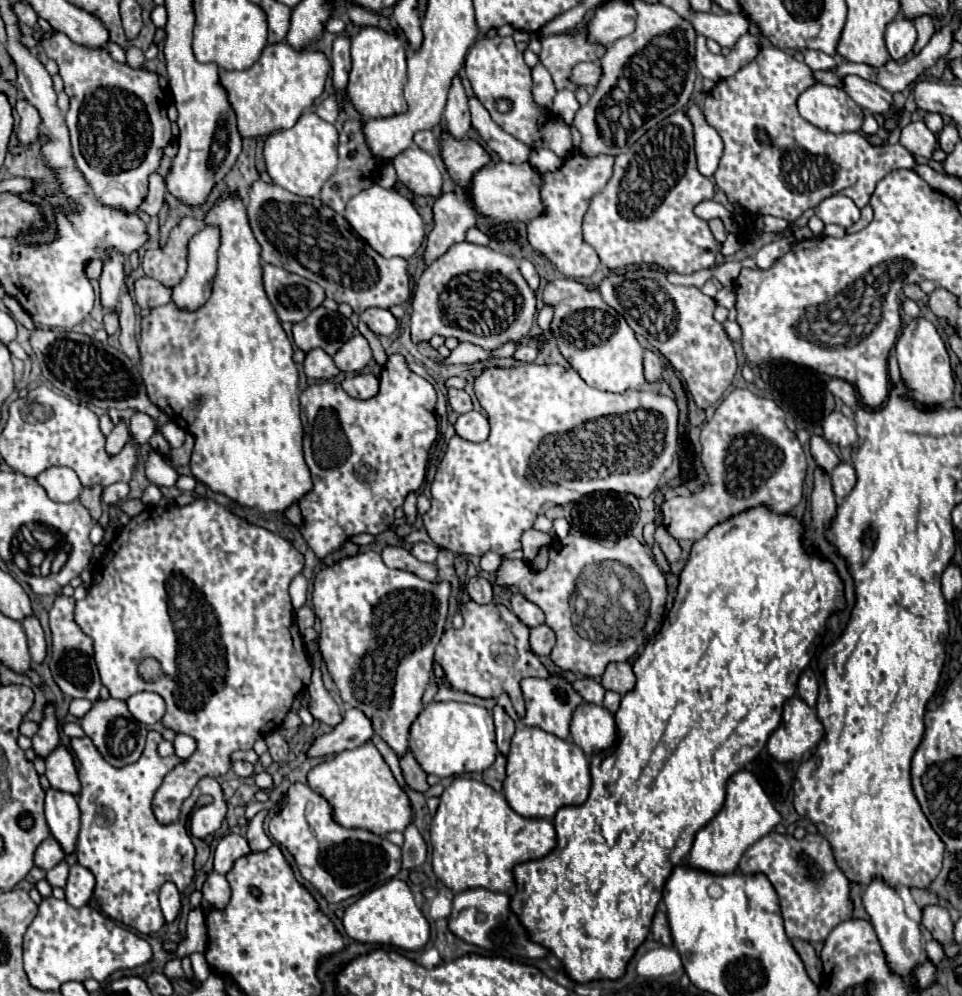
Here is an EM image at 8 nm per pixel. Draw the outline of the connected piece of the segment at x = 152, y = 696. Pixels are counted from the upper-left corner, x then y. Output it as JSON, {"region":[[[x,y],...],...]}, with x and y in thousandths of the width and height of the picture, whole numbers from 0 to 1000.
{"region":[[[143,695],[143,697],[135,699],[131,703],[131,707],[133,707],[133,713],[137,715],[137,719],[154,729],[164,725],[173,715],[168,699],[162,695]]]}

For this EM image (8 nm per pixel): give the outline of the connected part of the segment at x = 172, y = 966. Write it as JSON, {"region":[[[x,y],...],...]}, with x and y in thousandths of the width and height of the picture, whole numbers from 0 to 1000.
{"region":[[[179,962],[179,964],[170,970],[170,978],[173,978],[175,982],[189,982],[189,984],[193,984],[193,978],[191,978],[191,974],[189,974],[189,970],[187,970],[187,962]]]}

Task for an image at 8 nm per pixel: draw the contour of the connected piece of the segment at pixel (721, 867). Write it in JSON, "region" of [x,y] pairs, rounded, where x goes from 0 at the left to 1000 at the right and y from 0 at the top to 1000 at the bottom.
{"region":[[[765,775],[757,783],[757,793],[755,793],[755,805],[751,813],[746,815],[744,821],[740,821],[726,837],[721,843],[721,849],[717,853],[713,869],[738,876],[738,878],[761,878],[767,871],[767,865],[773,857],[773,853],[788,845],[792,839],[802,835],[807,827],[811,825],[811,817],[805,813],[800,801],[788,787],[788,783],[780,775]]]}

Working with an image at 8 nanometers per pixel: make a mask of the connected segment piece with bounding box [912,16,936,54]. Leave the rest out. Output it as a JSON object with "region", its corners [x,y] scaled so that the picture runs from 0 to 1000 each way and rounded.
{"region":[[[956,16],[956,20],[950,20],[950,26],[954,28],[954,40],[952,40],[952,44],[950,44],[950,54],[954,54],[965,42],[967,42],[967,38],[969,38],[969,34],[971,34],[971,20],[969,20],[969,16]]]}

